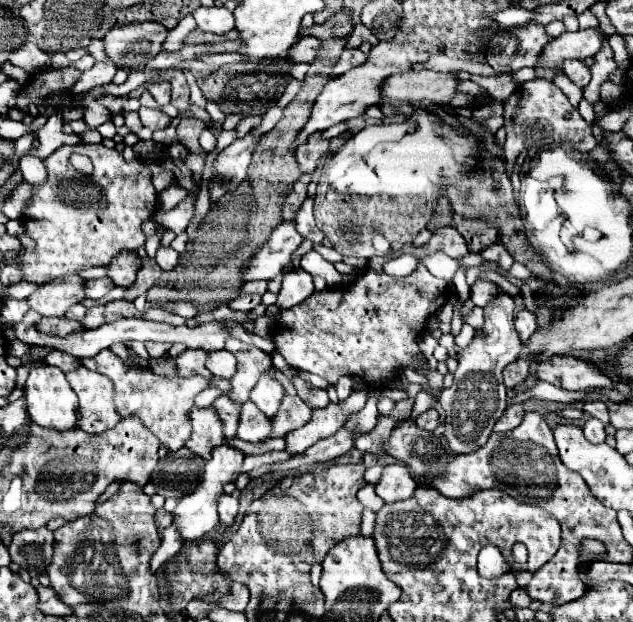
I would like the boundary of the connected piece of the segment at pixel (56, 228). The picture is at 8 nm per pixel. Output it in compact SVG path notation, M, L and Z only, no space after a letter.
M103 144L67 146L65 150L87 154L91 158L95 166L91 180L103 190L103 200L67 204L59 200L59 196L53 196L51 184L35 188L35 196L31 196L29 204L23 208L25 236L35 240L35 248L25 250L23 260L19 262L23 280L31 284L45 284L47 280L77 274L91 266L107 266L115 252L137 250L146 241L141 224L155 212L157 192L149 176L141 178L139 160L127 164L115 148L109 150Z

